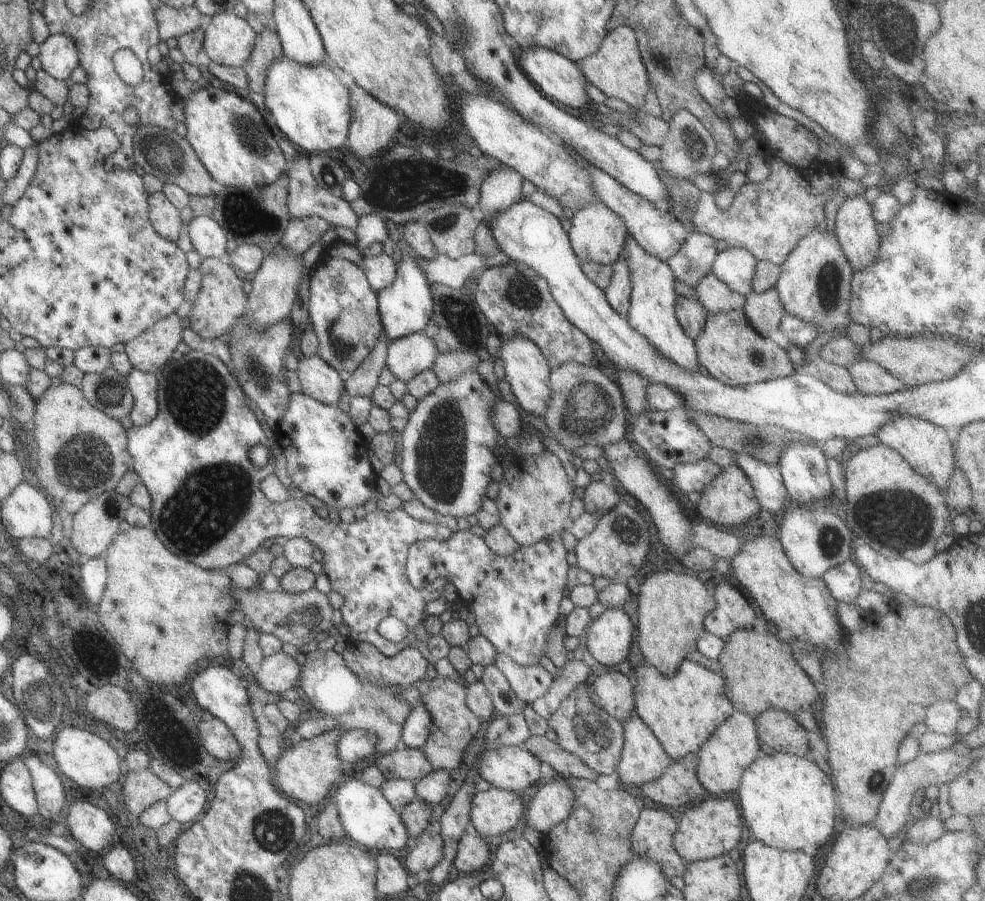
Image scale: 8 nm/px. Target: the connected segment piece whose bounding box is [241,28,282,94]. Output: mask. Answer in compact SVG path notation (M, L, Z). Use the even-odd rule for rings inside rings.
M264 28L255 35L251 52L241 68L247 79L247 89L262 94L264 78L270 64L282 55L276 32Z

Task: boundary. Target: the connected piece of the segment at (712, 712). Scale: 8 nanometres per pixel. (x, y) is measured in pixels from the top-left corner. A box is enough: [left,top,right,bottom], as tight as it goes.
[634,659,734,761]

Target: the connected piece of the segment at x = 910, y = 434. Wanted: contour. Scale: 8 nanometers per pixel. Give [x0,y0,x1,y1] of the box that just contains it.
[874,416,955,492]

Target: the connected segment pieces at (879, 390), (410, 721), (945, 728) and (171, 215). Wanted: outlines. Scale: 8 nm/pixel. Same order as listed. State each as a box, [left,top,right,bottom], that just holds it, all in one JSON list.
[[846,359,906,394],[399,703,431,749],[922,701,961,735],[148,190,183,243]]

